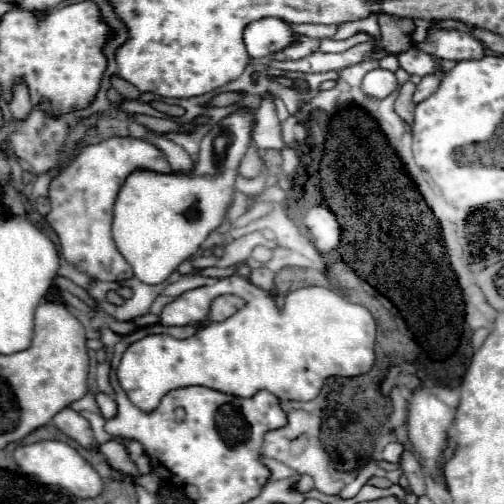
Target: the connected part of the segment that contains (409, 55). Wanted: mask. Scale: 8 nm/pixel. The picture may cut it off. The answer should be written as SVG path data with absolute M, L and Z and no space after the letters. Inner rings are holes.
M411 46L407 52L401 52L399 56L399 64L403 70L407 70L409 74L417 74L417 76L427 76L427 74L437 74L441 72L441 62L439 58L417 50L415 46Z

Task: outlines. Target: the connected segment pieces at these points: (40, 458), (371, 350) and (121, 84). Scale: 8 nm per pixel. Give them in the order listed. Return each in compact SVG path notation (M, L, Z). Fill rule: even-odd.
M43 440L29 446L19 446L13 454L19 468L29 474L29 477L38 480L40 484L50 488L69 490L77 498L93 498L93 494L101 494L103 482L97 470L71 446L59 440Z
M233 274L211 286L183 292L163 308L159 318L163 326L193 324L199 330L187 340L165 334L145 336L125 350L117 378L129 400L141 410L157 408L169 390L191 384L243 398L267 390L279 400L313 400L325 378L361 376L375 362L375 318L365 306L353 304L325 286L307 286L307 312L303 312L295 306L295 294L287 296L283 308L277 308L267 290ZM223 294L241 296L247 306L223 322L207 320L213 300Z
M111 76L111 84L117 88L117 92L123 96L123 98L137 98L139 96L139 90L133 86L133 84L129 84L127 80L123 80L121 76Z

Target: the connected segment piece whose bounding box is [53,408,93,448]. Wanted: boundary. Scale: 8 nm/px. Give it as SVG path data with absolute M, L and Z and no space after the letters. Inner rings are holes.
M65 408L61 410L55 418L55 426L67 434L69 438L73 438L75 442L79 442L85 448L85 438L93 438L93 430L87 418L83 418L79 412L75 412L73 408Z

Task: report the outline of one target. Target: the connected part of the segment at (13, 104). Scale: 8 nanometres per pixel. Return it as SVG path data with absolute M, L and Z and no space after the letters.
M15 80L13 88L11 88L11 94L13 94L13 98L9 102L9 110L11 110L13 118L21 120L21 118L25 118L31 112L31 106L33 106L25 82L23 80Z

